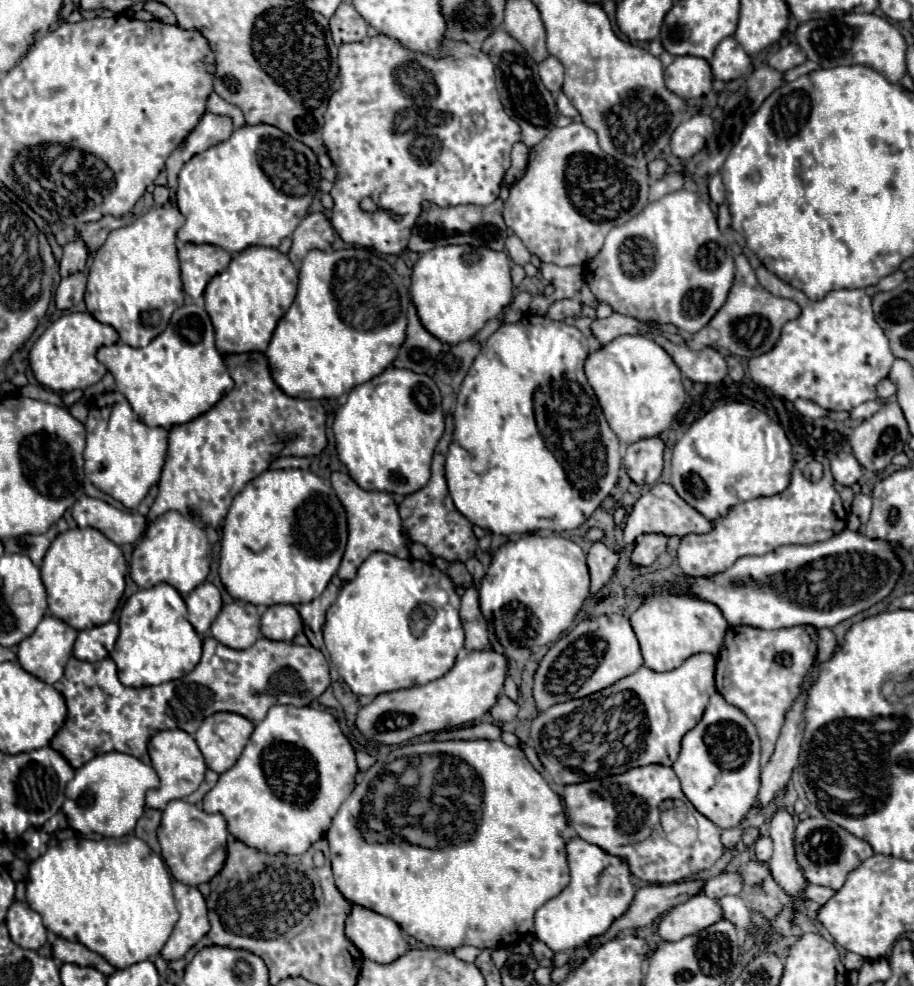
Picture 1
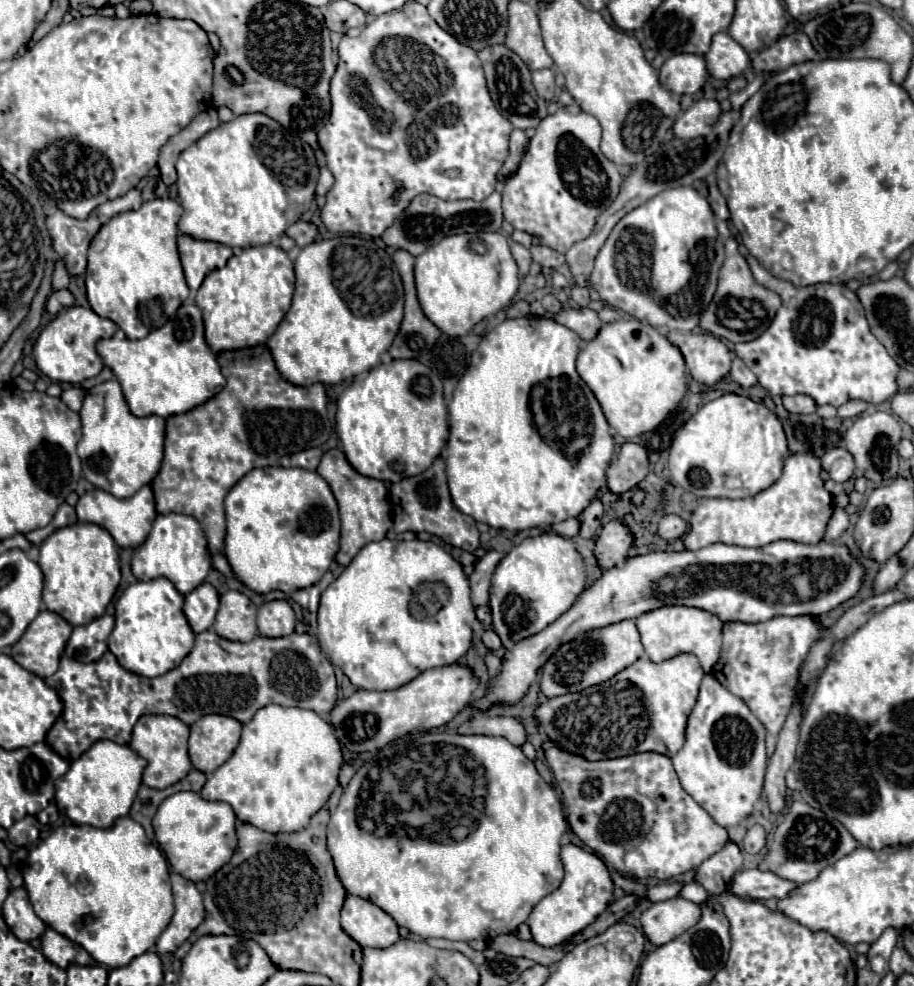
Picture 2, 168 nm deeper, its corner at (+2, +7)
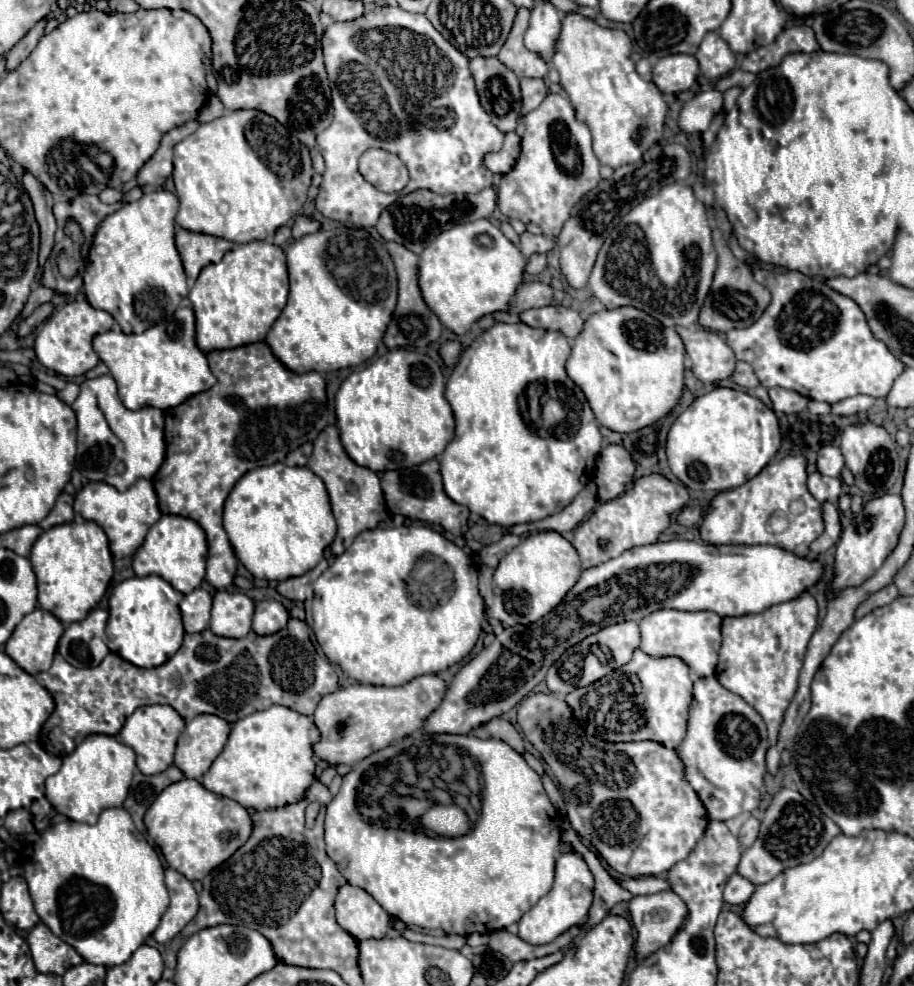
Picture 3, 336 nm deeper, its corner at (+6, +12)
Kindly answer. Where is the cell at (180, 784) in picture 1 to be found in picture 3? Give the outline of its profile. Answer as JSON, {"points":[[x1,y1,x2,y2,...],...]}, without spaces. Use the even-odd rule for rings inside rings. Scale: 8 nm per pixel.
{"points":[[160,704,142,706,134,710,134,714,126,720,116,738,136,752,136,766,142,774,158,774,164,772,168,766,172,766,176,740,184,730,184,724,186,722,172,706,160,706]]}

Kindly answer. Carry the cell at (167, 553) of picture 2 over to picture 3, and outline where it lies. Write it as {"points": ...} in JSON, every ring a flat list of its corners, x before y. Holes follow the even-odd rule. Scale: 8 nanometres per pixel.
{"points":[[166,514,150,528,144,544,140,546,140,550,134,556,132,568,134,568,136,576,158,574,174,590,178,590,182,594,188,594,194,588,198,588,202,584,202,580,204,580,206,554,208,554,208,546,206,546,204,530,190,518]]}

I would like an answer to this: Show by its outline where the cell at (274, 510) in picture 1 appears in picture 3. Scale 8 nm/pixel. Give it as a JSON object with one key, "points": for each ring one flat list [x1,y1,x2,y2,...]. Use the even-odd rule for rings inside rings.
{"points":[[278,462,250,470,236,482,224,506,224,530,234,546,238,560,256,578,286,580,292,576,302,576,322,560,326,546,332,544,336,536,336,520,332,516,326,486,318,476,308,468,290,468]]}

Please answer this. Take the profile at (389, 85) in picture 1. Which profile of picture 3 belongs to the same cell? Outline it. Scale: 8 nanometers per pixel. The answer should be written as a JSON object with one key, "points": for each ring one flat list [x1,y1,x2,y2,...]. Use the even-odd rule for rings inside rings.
{"points":[[380,6,358,20,334,22,324,30,322,52,334,106,332,124,316,138,326,162,316,208,326,218,368,228,376,226,380,212,398,200,398,196,418,188,428,188,434,194,474,194,492,186,492,172,484,166,484,156,502,148,504,134,490,122,490,116,480,106,468,58,446,42,424,14,410,14,398,6],[376,80,384,94,376,94],[370,148,394,152,406,164,410,180,400,194,382,194,358,172,358,156]]}

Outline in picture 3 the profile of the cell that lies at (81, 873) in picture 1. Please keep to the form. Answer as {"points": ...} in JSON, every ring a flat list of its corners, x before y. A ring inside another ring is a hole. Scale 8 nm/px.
{"points":[[124,808,102,810,98,822,92,826,74,820,54,824,38,842,27,845,22,867,40,920,54,932,54,936,70,944,86,962,102,964,106,968,126,962,132,952,152,936,170,902,160,858,136,830]]}

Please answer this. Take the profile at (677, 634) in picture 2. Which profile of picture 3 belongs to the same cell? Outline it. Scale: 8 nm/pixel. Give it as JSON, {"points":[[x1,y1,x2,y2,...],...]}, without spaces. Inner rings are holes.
{"points":[[658,610,640,622,640,632,642,632,640,648,656,658,676,656,684,660,696,676,708,678,714,674,718,664,718,650,722,644,720,626,722,626,722,618,716,612]]}

